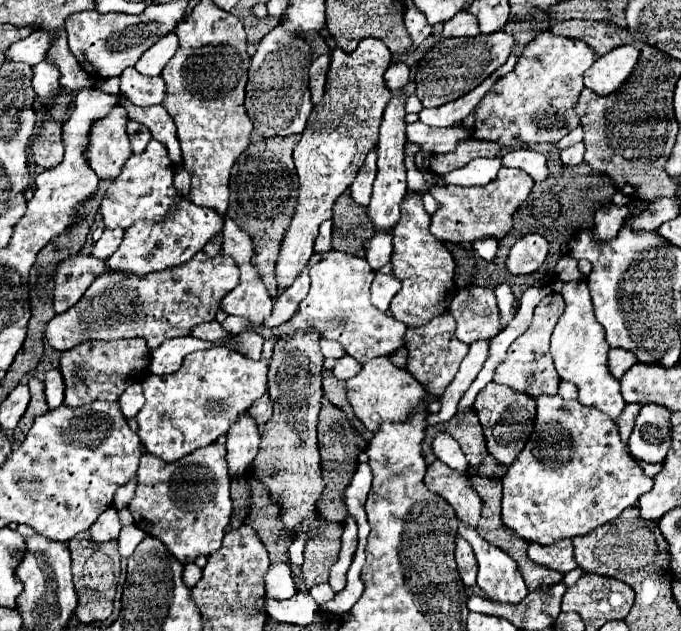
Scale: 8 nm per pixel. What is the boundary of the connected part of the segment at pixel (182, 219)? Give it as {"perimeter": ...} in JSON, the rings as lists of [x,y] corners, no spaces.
{"perimeter":[[[178,194],[178,198],[174,198],[174,204],[176,204],[176,210],[166,214],[166,218],[162,222],[144,222],[144,220],[134,222],[134,226],[130,226],[130,230],[124,232],[122,244],[106,260],[106,264],[124,274],[146,276],[150,272],[166,270],[170,266],[178,266],[178,264],[190,260],[198,250],[202,250],[206,246],[206,242],[214,234],[218,234],[222,230],[224,220],[214,210],[200,208],[200,206],[192,204],[190,200],[182,198],[180,194]]]}

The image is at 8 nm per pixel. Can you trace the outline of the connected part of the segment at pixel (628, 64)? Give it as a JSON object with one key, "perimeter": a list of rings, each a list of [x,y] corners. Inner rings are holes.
{"perimeter":[[[618,46],[612,52],[600,56],[590,70],[584,72],[584,86],[598,96],[612,94],[632,74],[640,52],[634,46]]]}

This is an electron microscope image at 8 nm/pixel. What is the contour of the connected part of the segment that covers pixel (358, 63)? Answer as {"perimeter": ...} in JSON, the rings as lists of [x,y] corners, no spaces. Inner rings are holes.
{"perimeter":[[[364,38],[364,42],[358,44],[358,48],[350,54],[338,46],[332,50],[324,98],[312,108],[308,126],[302,132],[302,140],[294,148],[300,196],[278,254],[276,282],[280,290],[292,286],[294,278],[304,270],[314,252],[314,240],[320,224],[332,218],[332,206],[336,198],[350,188],[366,154],[378,144],[378,126],[390,96],[394,96],[382,80],[382,74],[390,62],[390,50],[382,40],[376,38]]]}

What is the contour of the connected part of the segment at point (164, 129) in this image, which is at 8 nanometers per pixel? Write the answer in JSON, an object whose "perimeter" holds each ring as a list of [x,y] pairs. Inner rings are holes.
{"perimeter":[[[118,96],[118,104],[128,110],[130,120],[146,124],[148,130],[152,132],[152,138],[166,146],[168,158],[172,160],[172,164],[176,164],[176,166],[182,164],[182,154],[180,154],[180,144],[176,138],[174,120],[162,106],[136,106],[130,100],[126,100],[124,96]]]}

